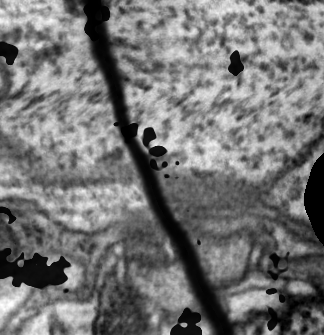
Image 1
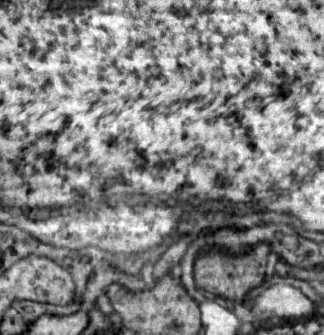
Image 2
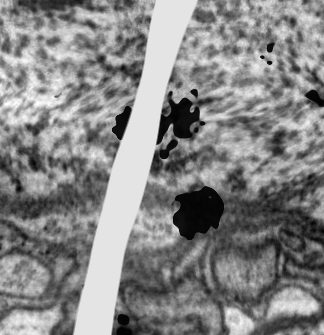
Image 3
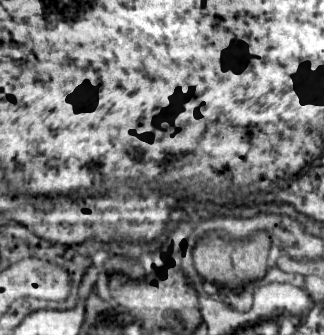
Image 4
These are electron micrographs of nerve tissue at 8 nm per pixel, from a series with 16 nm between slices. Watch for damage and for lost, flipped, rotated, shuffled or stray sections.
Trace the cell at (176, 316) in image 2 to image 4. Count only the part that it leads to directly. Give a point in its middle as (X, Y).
(168, 301)

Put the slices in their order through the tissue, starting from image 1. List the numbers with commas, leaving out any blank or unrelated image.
1, 4, 3, 2

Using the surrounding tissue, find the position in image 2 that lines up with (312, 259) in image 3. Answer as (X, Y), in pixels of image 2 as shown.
(305, 258)

